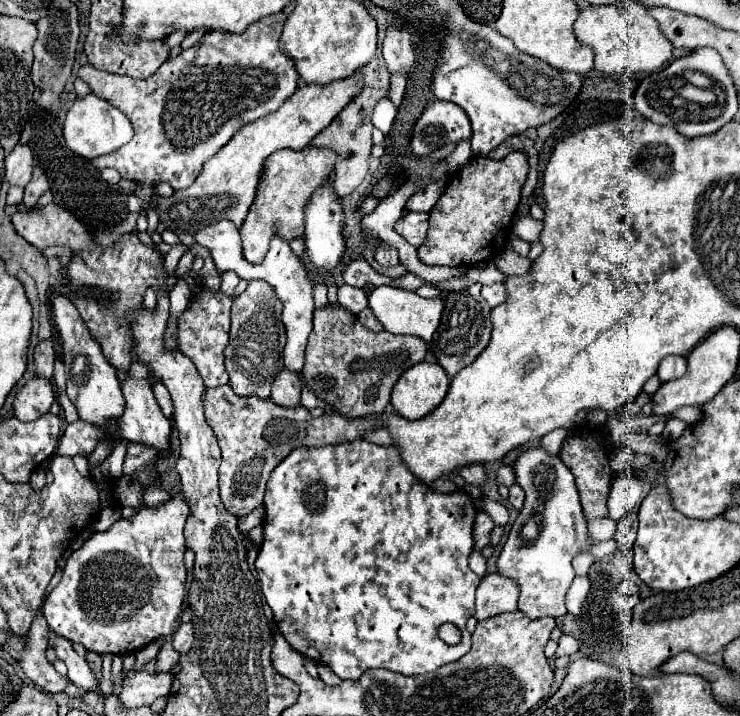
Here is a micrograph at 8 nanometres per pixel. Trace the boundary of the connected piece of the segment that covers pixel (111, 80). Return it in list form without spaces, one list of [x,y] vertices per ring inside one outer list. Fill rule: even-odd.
[[[281,11],[277,15],[269,15],[249,25],[249,31],[241,35],[205,33],[201,43],[181,51],[175,59],[165,61],[147,79],[111,75],[107,71],[97,71],[93,65],[81,67],[77,75],[85,83],[89,83],[95,95],[121,109],[129,117],[135,131],[133,139],[127,145],[119,147],[115,153],[93,159],[93,165],[97,165],[97,169],[113,167],[121,173],[123,179],[149,185],[167,181],[175,191],[187,189],[195,181],[203,163],[211,159],[243,125],[277,111],[281,103],[285,103],[297,91],[299,87],[297,69],[293,61],[279,51],[279,37],[285,21],[287,15]]]

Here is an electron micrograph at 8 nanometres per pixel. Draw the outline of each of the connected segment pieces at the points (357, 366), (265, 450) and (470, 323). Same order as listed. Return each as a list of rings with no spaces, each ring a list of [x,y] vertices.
[[[325,305],[315,309],[313,331],[305,351],[303,379],[319,399],[331,403],[347,417],[381,413],[389,403],[391,389],[397,379],[409,367],[421,363],[425,353],[427,343],[421,337],[393,335],[389,331],[373,333],[343,305]]]
[[[229,385],[205,389],[203,407],[207,423],[217,435],[223,453],[219,469],[221,501],[225,509],[235,517],[247,517],[255,507],[263,505],[271,471],[293,449],[313,449],[353,441],[369,429],[369,425],[345,419],[341,415],[323,415],[319,419],[313,419],[303,405],[285,409],[275,405],[271,399],[261,401],[259,397],[239,397],[233,393],[233,389],[229,389]]]
[[[473,285],[465,291],[453,291],[445,299],[443,317],[433,335],[431,351],[449,377],[455,377],[463,367],[471,365],[491,341],[491,321],[489,321],[491,307],[485,305],[485,301],[481,301],[479,291],[481,285]]]

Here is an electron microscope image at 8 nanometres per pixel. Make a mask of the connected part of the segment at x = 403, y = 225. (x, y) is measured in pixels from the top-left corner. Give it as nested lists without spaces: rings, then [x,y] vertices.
[[[407,213],[397,221],[397,233],[413,247],[421,247],[427,237],[429,227],[427,219],[429,219],[427,213]]]

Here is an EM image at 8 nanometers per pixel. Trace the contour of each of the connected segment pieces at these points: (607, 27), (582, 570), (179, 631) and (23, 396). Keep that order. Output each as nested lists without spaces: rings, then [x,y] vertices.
[[[591,5],[583,9],[573,25],[577,41],[595,53],[595,69],[605,75],[647,73],[661,69],[673,55],[669,39],[661,33],[657,21],[645,13],[643,5]]]
[[[581,553],[581,555],[577,555],[577,557],[573,559],[573,569],[575,569],[577,575],[587,575],[591,563],[593,563],[593,557],[587,555],[587,553]]]
[[[187,621],[187,623],[181,623],[181,625],[175,629],[171,641],[173,641],[175,651],[187,653],[187,651],[193,647],[193,625],[191,625],[189,621]]]
[[[33,377],[15,395],[13,411],[15,417],[21,421],[35,421],[49,411],[53,401],[55,401],[55,391],[51,381],[43,377]]]

